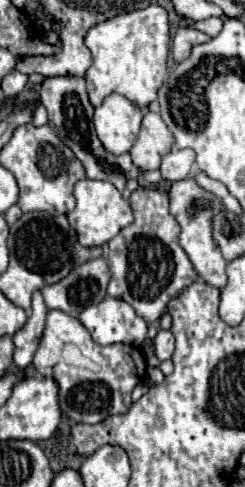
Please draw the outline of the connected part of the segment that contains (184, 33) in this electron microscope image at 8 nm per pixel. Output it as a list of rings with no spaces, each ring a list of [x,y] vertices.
[[[179,28],[175,38],[173,38],[173,46],[171,46],[171,54],[173,54],[175,62],[185,60],[187,52],[191,50],[191,46],[203,44],[207,40],[211,40],[211,38],[207,34],[203,34],[203,32],[197,32],[193,28]]]

